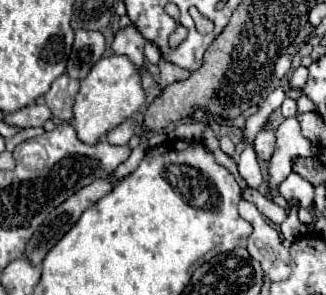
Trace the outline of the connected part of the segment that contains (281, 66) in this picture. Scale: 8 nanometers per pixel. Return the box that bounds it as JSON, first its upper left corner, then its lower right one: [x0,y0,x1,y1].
[274,53,292,79]

